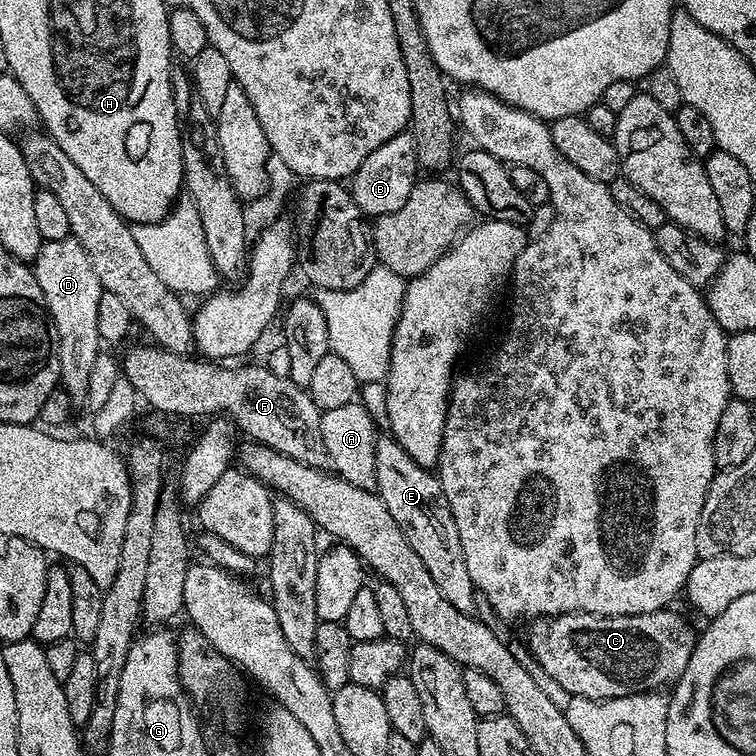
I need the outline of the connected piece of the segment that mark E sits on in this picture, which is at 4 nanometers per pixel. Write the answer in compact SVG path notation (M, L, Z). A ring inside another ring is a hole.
M385 434L377 437L375 444L375 491L382 498L386 508L390 511L390 518L398 522L402 534L406 534L406 542L414 549L414 554L422 558L422 566L430 570L430 578L434 578L434 586L442 593L442 598L450 602L462 614L476 616L476 600L478 593L474 582L470 578L470 570L466 570L466 554L462 554L462 538L458 538L458 526L454 526L454 514L450 514L450 502L446 502L446 494L440 485L439 475L435 471L423 468L402 446L395 437Z

